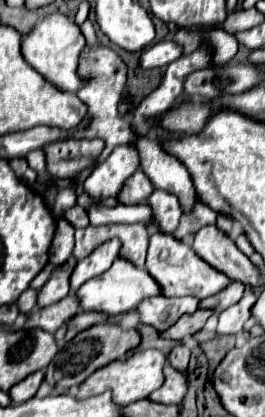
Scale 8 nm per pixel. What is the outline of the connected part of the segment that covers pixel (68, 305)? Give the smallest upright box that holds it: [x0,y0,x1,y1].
[23,293,79,333]

